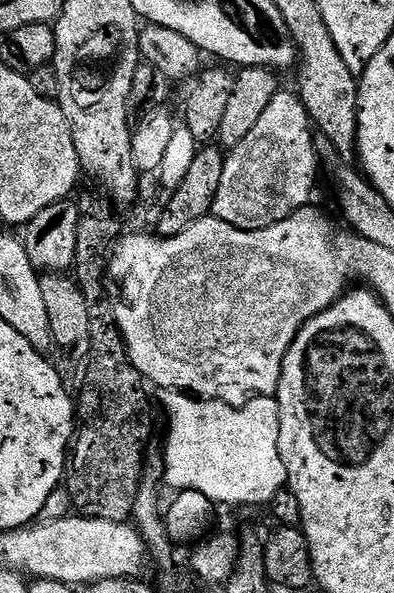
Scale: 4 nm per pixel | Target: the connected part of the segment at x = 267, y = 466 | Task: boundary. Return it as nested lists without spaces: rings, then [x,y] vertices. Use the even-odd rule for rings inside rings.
[[[177,390],[163,391],[161,396],[162,404],[166,407],[166,416],[170,419],[170,429],[166,432],[166,448],[164,447],[164,480],[171,484],[171,489],[196,490],[200,494],[204,494],[204,498],[214,501],[218,506],[222,506],[222,504],[262,504],[262,506],[266,506],[269,505],[272,498],[276,498],[280,489],[287,487],[284,458],[280,458],[280,410],[275,397],[256,396],[247,399],[241,406],[235,406],[225,400],[195,398],[193,395]]]

